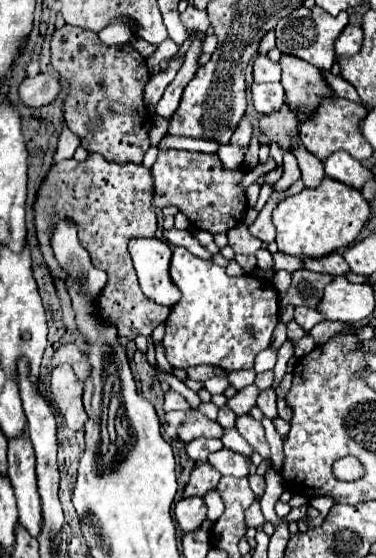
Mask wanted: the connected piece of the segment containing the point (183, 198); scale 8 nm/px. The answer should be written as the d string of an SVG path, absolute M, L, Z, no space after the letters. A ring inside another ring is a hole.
M165 149L159 151L155 165L151 167L155 179L155 195L153 207L175 205L181 213L185 213L195 229L203 229L209 233L227 233L243 221L247 209L247 197L241 189L241 217L239 217L239 183L245 175L245 169L225 169L217 153L195 153L195 151Z

